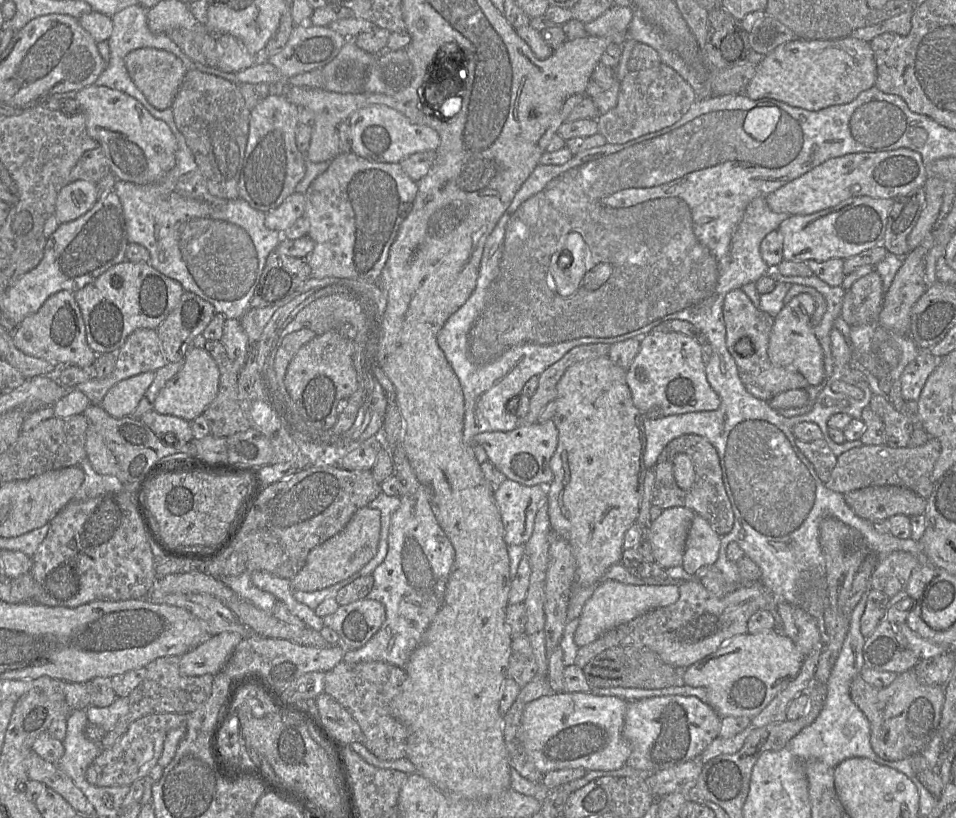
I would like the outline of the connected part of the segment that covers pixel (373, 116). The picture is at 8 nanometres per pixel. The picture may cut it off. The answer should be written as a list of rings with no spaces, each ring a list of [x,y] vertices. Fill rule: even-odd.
[[[371,106],[353,113],[347,121],[351,152],[377,162],[399,163],[405,157],[420,151],[436,151],[440,136],[427,125],[410,121],[401,112],[387,106]]]

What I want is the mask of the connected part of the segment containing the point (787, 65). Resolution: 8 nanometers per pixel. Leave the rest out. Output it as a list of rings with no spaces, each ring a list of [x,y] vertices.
[[[850,36],[836,40],[797,39],[764,56],[743,94],[752,100],[777,100],[818,111],[852,102],[861,92],[873,87],[876,79],[877,65],[868,42]]]

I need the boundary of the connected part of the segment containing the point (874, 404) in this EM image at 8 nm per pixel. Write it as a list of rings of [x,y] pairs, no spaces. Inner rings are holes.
[[[874,393],[868,407],[876,413],[884,423],[885,444],[894,447],[907,447],[910,437],[917,425],[909,415],[897,411],[881,394]]]

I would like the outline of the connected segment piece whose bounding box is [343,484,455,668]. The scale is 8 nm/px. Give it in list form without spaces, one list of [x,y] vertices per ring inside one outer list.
[[[420,484],[415,492],[400,497],[400,506],[391,517],[387,555],[372,573],[374,584],[367,598],[384,605],[385,620],[364,646],[347,649],[343,661],[348,664],[382,661],[404,668],[442,606],[454,559],[454,547],[432,511],[426,489]]]

